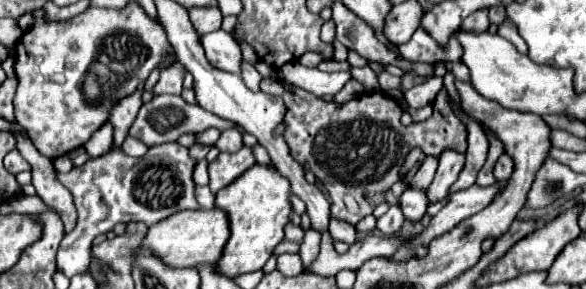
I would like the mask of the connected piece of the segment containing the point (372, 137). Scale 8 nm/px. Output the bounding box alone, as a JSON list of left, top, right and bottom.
[261,79,467,225]

